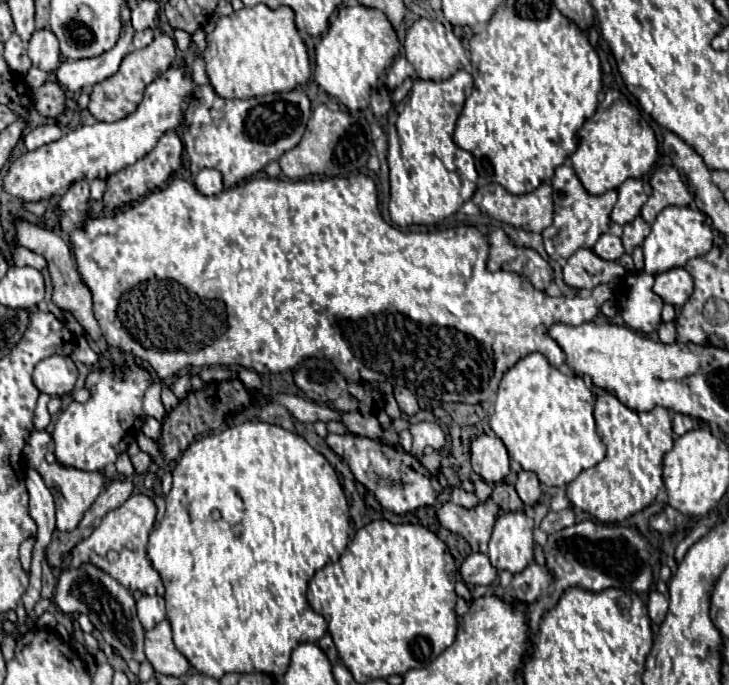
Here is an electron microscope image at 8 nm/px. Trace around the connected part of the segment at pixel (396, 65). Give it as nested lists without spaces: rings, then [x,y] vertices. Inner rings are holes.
[[[396,57],[394,63],[390,65],[388,73],[386,73],[386,87],[394,89],[398,85],[402,85],[402,81],[406,77],[414,77],[414,69],[410,67],[410,63],[406,61],[406,57]]]

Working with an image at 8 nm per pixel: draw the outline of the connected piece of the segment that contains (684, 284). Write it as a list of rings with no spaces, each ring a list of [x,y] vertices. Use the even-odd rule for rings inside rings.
[[[684,267],[668,269],[668,271],[656,275],[654,293],[660,295],[664,303],[674,305],[676,309],[688,301],[688,297],[692,295],[692,289],[694,289],[692,277]]]

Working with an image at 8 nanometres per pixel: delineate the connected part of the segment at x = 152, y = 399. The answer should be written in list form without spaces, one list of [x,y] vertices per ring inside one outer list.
[[[154,383],[152,387],[148,387],[146,395],[144,395],[144,411],[148,417],[154,417],[158,421],[164,419],[164,405],[160,401],[160,383]]]

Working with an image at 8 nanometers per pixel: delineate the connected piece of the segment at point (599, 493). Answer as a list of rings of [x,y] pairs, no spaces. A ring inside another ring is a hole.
[[[602,393],[596,397],[594,419],[596,433],[602,437],[602,443],[608,449],[606,457],[570,481],[566,495],[574,507],[594,515],[598,521],[618,523],[656,501],[656,495],[664,485],[662,457],[674,443],[672,419],[664,407],[656,407],[648,413],[632,411],[612,393]]]

